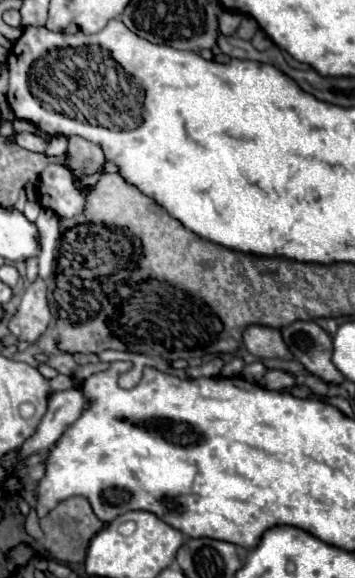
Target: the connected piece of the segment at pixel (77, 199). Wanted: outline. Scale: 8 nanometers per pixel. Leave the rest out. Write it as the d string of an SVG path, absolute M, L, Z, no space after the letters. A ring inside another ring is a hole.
M104 162L102 170L96 174L76 176L72 168L62 164L48 164L38 180L40 204L52 210L60 220L74 218L84 212L84 202L88 202L88 192L100 180L100 174L120 172L116 162Z

